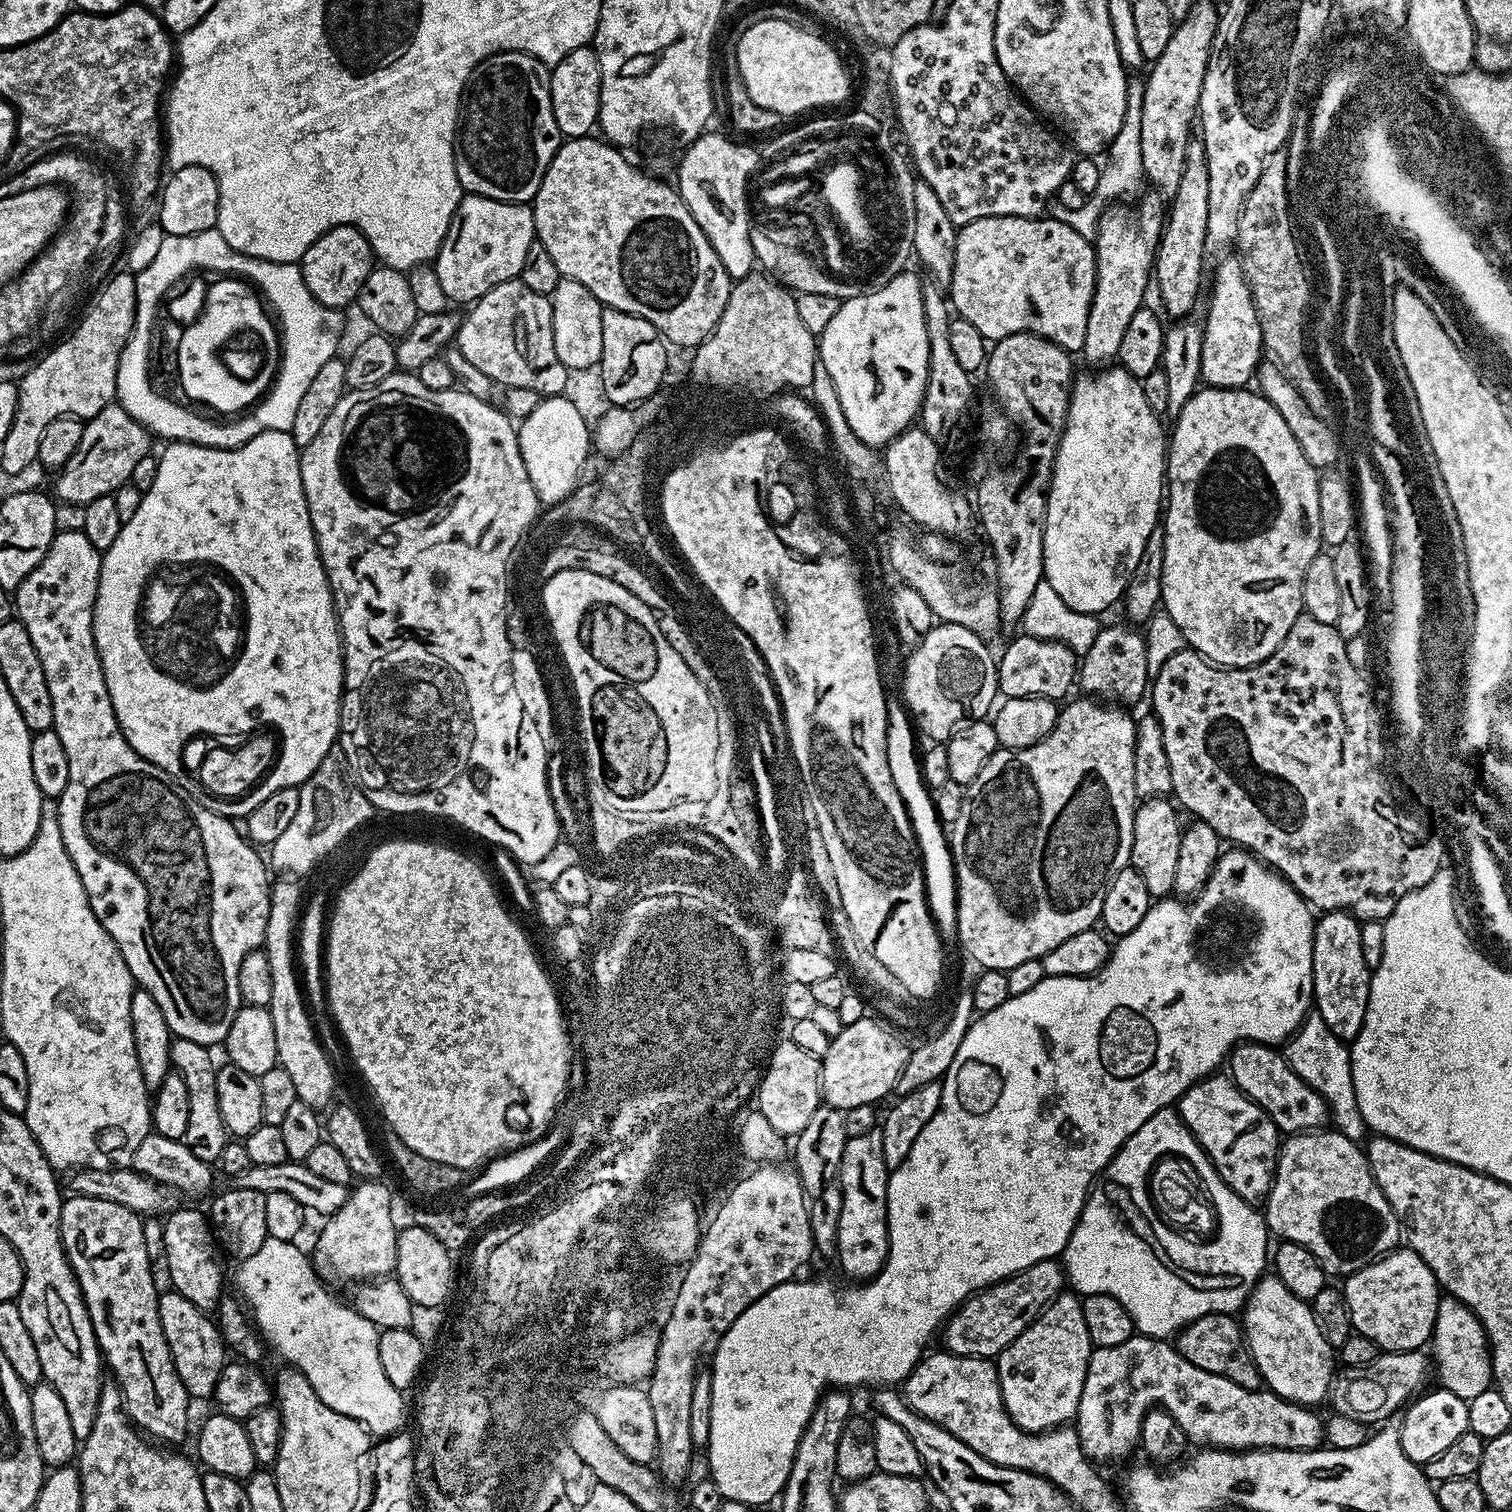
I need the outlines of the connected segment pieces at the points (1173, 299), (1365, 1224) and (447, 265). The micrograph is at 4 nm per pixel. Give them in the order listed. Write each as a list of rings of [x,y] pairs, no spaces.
[[[1192,138],[1186,146],[1182,178],[1178,181],[1178,190],[1170,198],[1154,261],[1154,288],[1160,291],[1165,310],[1176,316],[1172,318],[1187,317],[1200,292],[1200,275],[1206,261],[1206,214],[1210,214],[1210,170],[1206,166],[1203,139]]]
[[[1309,1130],[1307,1132],[1297,1132],[1289,1135],[1287,1139],[1280,1145],[1280,1157],[1276,1160],[1276,1177],[1272,1183],[1272,1189],[1266,1201],[1266,1223],[1268,1231],[1273,1237],[1279,1238],[1281,1241],[1289,1240],[1298,1246],[1306,1246],[1306,1250],[1310,1250],[1310,1254],[1314,1254],[1314,1258],[1318,1258],[1318,1262],[1323,1266],[1325,1273],[1329,1277],[1340,1276],[1339,1278],[1347,1278],[1352,1273],[1362,1270],[1367,1264],[1373,1264],[1379,1260],[1381,1256],[1388,1255],[1397,1247],[1396,1244],[1402,1240],[1402,1225],[1400,1219],[1394,1214],[1394,1210],[1390,1206],[1390,1202],[1386,1202],[1386,1194],[1382,1194],[1382,1190],[1378,1186],[1378,1182],[1372,1177],[1372,1167],[1368,1165],[1368,1158],[1365,1149],[1361,1145],[1350,1142],[1350,1138],[1343,1136],[1341,1132],[1335,1130]]]
[[[465,195],[452,215],[434,261],[438,282],[442,282],[449,301],[471,305],[494,286],[519,277],[522,262],[526,262],[526,250],[530,250],[535,240],[536,227],[529,205]]]

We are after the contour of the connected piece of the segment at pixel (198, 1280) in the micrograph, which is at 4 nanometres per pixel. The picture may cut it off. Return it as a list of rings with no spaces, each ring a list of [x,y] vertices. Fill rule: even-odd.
[[[181,1206],[163,1219],[162,1259],[166,1262],[171,1287],[182,1294],[187,1301],[194,1303],[199,1309],[210,1312],[220,1303],[223,1294],[222,1268],[216,1258],[218,1245],[211,1223],[204,1215],[194,1209]]]

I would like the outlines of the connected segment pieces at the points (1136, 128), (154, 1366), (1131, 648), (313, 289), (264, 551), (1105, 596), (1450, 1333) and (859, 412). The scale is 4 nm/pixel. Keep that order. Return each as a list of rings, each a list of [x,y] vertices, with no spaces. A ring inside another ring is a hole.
[[[1135,76],[1131,77],[1127,86],[1127,104],[1126,115],[1122,122],[1121,130],[1118,130],[1118,134],[1112,139],[1111,143],[1106,149],[1104,158],[1106,160],[1101,163],[1100,174],[1098,178],[1098,185],[1095,186],[1095,190],[1087,195],[1087,200],[1083,204],[1082,208],[1077,210],[1067,210],[1064,206],[1054,202],[1049,205],[1048,214],[1051,219],[1058,220],[1063,224],[1070,226],[1072,230],[1077,230],[1078,234],[1082,234],[1083,237],[1093,239],[1096,234],[1096,225],[1099,220],[1107,211],[1110,205],[1119,202],[1128,202],[1124,200],[1133,200],[1139,195],[1141,186],[1145,185],[1146,177],[1144,175],[1144,167],[1142,166],[1142,98],[1144,97],[1144,80],[1136,79]]]
[[[72,1194],[60,1205],[60,1237],[64,1243],[64,1254],[68,1258],[68,1264],[72,1268],[72,1273],[76,1276],[76,1281],[80,1283],[80,1294],[84,1297],[84,1305],[88,1307],[88,1317],[94,1326],[96,1342],[100,1345],[103,1363],[113,1372],[114,1383],[119,1388],[120,1393],[124,1396],[124,1406],[129,1420],[136,1425],[141,1433],[147,1434],[153,1441],[163,1442],[168,1446],[180,1446],[184,1440],[184,1435],[188,1432],[188,1403],[190,1397],[186,1386],[182,1386],[182,1378],[178,1378],[178,1370],[172,1361],[172,1355],[166,1342],[166,1334],[162,1330],[162,1322],[158,1318],[158,1287],[156,1280],[152,1277],[152,1260],[153,1257],[146,1250],[146,1234],[144,1233],[145,1221],[136,1212],[126,1210],[126,1206],[118,1206],[118,1202],[108,1202],[102,1198],[90,1198]]]
[[[1127,623],[1101,627],[1093,645],[1078,664],[1078,688],[1092,698],[1103,698],[1120,706],[1145,699],[1150,688],[1148,675],[1148,641],[1143,631],[1135,632]],[[1105,696],[1105,697],[1104,697]]]
[[[349,224],[331,228],[324,236],[319,236],[306,250],[302,261],[304,281],[310,294],[327,308],[337,310],[344,310],[348,303],[351,305],[357,299],[373,267],[374,257],[368,239]]]
[[[270,430],[250,438],[244,444],[236,448],[212,448],[209,444],[182,444],[172,442],[167,445],[168,448],[164,453],[158,456],[158,475],[154,478],[154,486],[150,486],[148,492],[143,493],[140,497],[140,505],[134,518],[123,521],[121,532],[114,540],[114,544],[102,552],[100,561],[100,577],[98,578],[98,594],[96,595],[96,605],[94,610],[94,642],[98,650],[98,658],[102,666],[102,674],[106,678],[106,690],[110,690],[110,702],[114,706],[114,714],[118,718],[118,726],[130,742],[130,746],[141,756],[146,758],[154,766],[158,766],[167,776],[175,778],[179,773],[177,765],[177,749],[181,740],[188,735],[188,732],[196,732],[205,729],[207,731],[224,731],[236,732],[243,730],[244,727],[251,727],[260,723],[269,723],[275,725],[283,733],[284,747],[282,759],[280,759],[280,768],[276,768],[276,773],[271,775],[272,780],[256,792],[256,796],[248,796],[240,804],[220,804],[220,800],[208,800],[208,796],[200,793],[200,788],[191,782],[184,783],[186,794],[194,798],[206,810],[210,810],[219,816],[229,818],[248,817],[258,805],[266,802],[274,790],[283,788],[299,788],[318,770],[318,762],[326,758],[326,754],[337,743],[340,734],[340,697],[344,694],[344,649],[340,639],[340,626],[336,614],[334,603],[334,593],[332,587],[328,584],[328,575],[324,569],[324,563],[320,557],[320,547],[316,545],[318,533],[312,529],[312,519],[308,509],[308,499],[302,486],[302,474],[300,473],[300,453],[301,449],[297,448],[291,431],[279,432]],[[185,559],[197,559],[196,564],[192,564],[184,574],[178,578],[180,580],[180,590],[176,594],[176,604],[170,612],[170,616],[160,622],[139,622],[135,624],[133,612],[137,604],[137,599],[141,597],[141,583],[145,577],[152,573],[152,568],[165,565],[166,563],[178,563]],[[222,632],[228,636],[228,632],[246,632],[248,652],[242,654],[234,652],[228,646],[222,646]]]
[[[1104,366],[1099,370],[1088,370],[1085,376],[1077,375],[1072,382],[1072,397],[1068,403],[1068,417],[1064,419],[1064,427],[1060,433],[1058,454],[1052,467],[1052,481],[1046,502],[1046,522],[1042,538],[1042,554],[1044,555],[1044,580],[1054,586],[1058,598],[1066,602],[1074,611],[1101,614],[1112,603],[1119,601],[1124,595],[1128,580],[1134,574],[1134,566],[1138,566],[1138,558],[1142,558],[1142,549],[1146,547],[1146,538],[1157,528],[1162,516],[1162,501],[1166,496],[1166,428],[1160,425],[1161,417],[1150,410],[1150,402],[1146,402],[1144,386],[1136,377],[1131,376],[1125,368]]]
[[[1449,1295],[1441,1299],[1432,1331],[1431,1348],[1434,1376],[1440,1379],[1439,1387],[1447,1388],[1467,1401],[1478,1398],[1478,1394],[1493,1387],[1492,1353],[1488,1347],[1488,1336],[1479,1318],[1460,1300]]]
[[[912,270],[900,272],[886,286],[882,286],[873,292],[862,292],[858,298],[847,298],[841,303],[838,314],[834,314],[834,319],[826,325],[826,330],[818,337],[818,360],[825,364],[827,373],[830,374],[830,379],[834,384],[834,389],[837,390],[838,400],[842,404],[842,411],[846,416],[846,422],[850,428],[862,441],[869,447],[880,450],[883,449],[895,436],[905,432],[906,429],[913,427],[912,420],[921,415],[924,406],[924,395],[926,394],[926,382],[928,381],[928,367],[930,366],[930,338],[926,338],[926,314],[922,306],[922,280],[912,273]]]

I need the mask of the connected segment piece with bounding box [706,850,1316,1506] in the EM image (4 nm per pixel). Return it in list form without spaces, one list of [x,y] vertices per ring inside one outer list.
[[[1224,850],[1201,892],[1187,902],[1180,898],[1157,899],[1148,909],[1146,918],[1142,918],[1130,934],[1115,941],[1108,953],[1108,961],[1093,976],[1045,976],[1038,986],[1034,986],[1034,990],[1009,996],[1002,1006],[979,1013],[966,1030],[966,1038],[962,1038],[962,1046],[958,1046],[958,1054],[954,1054],[954,1062],[950,1062],[950,1070],[942,1081],[942,1102],[934,1118],[922,1126],[922,1134],[914,1138],[914,1146],[910,1146],[907,1158],[897,1168],[891,1169],[888,1178],[888,1260],[884,1268],[867,1283],[848,1286],[852,1288],[835,1288],[828,1280],[804,1280],[799,1284],[796,1278],[787,1280],[782,1286],[774,1286],[774,1290],[762,1294],[758,1302],[742,1310],[712,1353],[712,1405],[706,1455],[712,1467],[710,1479],[716,1483],[724,1499],[737,1500],[749,1506],[768,1504],[772,1499],[775,1501],[784,1491],[798,1442],[810,1422],[816,1401],[826,1390],[853,1390],[859,1384],[896,1386],[907,1380],[929,1351],[928,1343],[932,1335],[943,1329],[948,1317],[965,1300],[975,1292],[1005,1280],[1007,1276],[1016,1276],[1043,1260],[1056,1260],[1063,1253],[1088,1200],[1088,1193],[1108,1163],[1116,1157],[1126,1138],[1130,1138],[1130,1134],[1134,1134],[1146,1118],[1154,1118],[1158,1110],[1175,1105],[1180,1095],[1190,1090],[1190,1086],[1213,1075],[1219,1069],[1216,1067],[1227,1061],[1236,1045],[1245,1042],[1283,1045],[1304,1023],[1314,1004],[1312,939],[1315,929],[1313,909],[1296,893],[1290,881],[1247,850]]]

